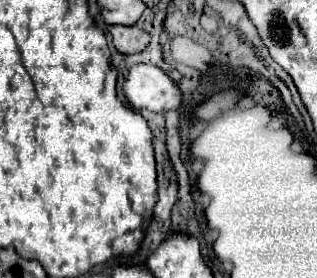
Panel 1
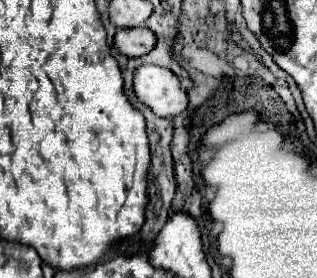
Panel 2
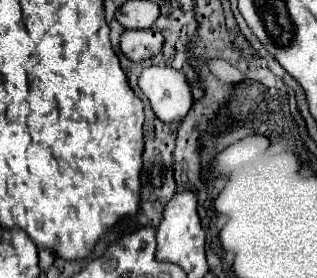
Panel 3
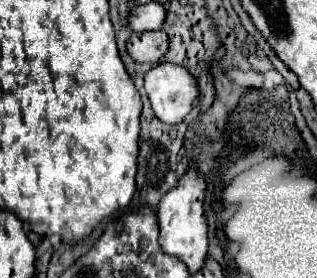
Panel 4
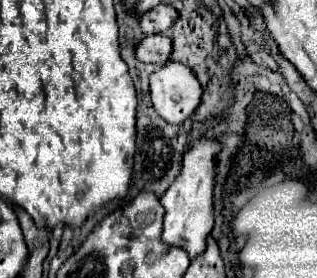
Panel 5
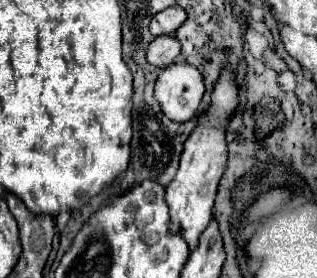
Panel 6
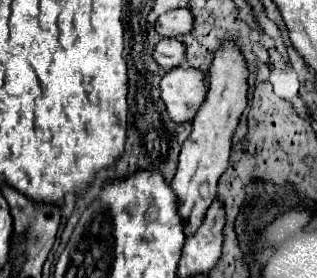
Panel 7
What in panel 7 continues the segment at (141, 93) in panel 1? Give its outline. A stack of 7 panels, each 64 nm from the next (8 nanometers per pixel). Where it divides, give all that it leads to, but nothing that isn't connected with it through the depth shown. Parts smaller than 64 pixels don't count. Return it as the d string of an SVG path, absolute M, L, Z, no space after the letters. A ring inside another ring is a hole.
M176 66L160 80L160 96L176 122L190 122L206 98L204 74L196 68Z

